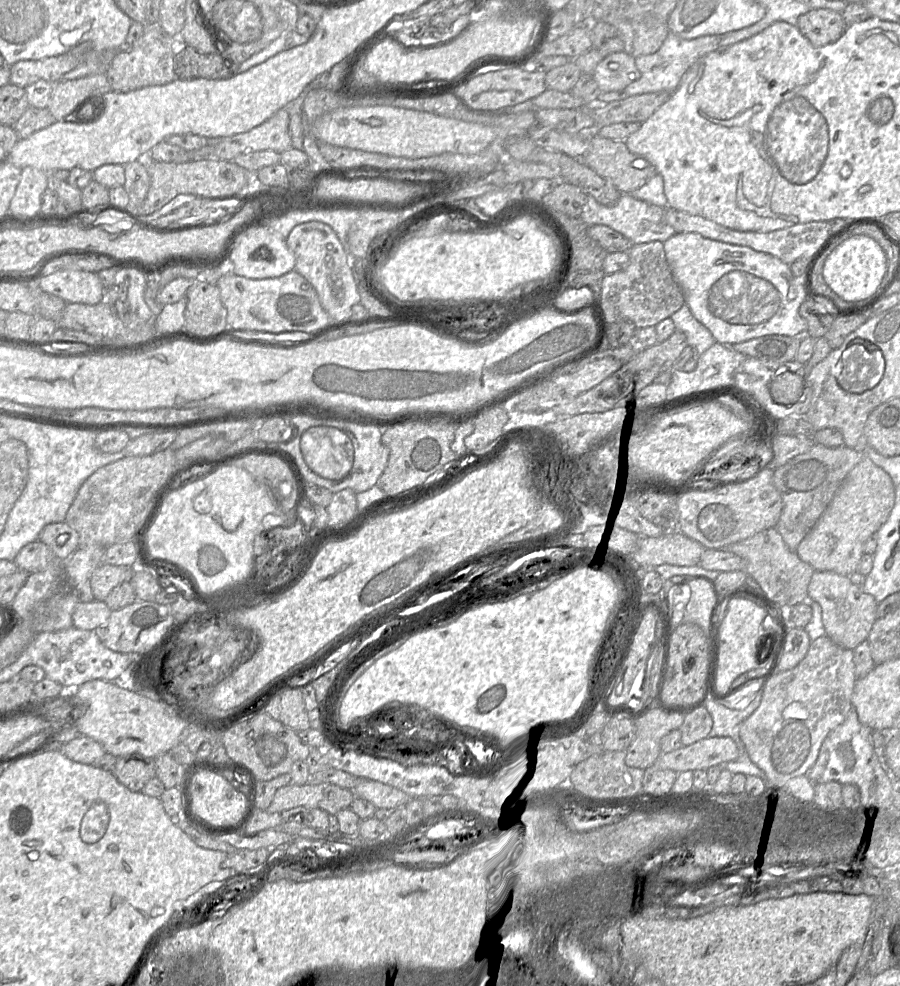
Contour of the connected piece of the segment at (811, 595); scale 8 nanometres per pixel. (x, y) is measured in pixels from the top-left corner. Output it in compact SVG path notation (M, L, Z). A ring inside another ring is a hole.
M815 571L808 585L808 600L821 606L822 622L829 637L837 645L854 650L868 639L870 630L877 619L878 602L851 583L849 577L830 571Z

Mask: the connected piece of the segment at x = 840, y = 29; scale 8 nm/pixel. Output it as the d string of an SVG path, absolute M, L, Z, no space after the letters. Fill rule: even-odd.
M811 9L798 18L800 32L816 47L834 43L848 27L841 13L826 9Z

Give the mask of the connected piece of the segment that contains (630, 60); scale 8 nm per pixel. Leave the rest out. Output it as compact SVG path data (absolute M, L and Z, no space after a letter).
M625 51L611 53L596 66L593 76L599 92L623 91L641 77L635 57Z

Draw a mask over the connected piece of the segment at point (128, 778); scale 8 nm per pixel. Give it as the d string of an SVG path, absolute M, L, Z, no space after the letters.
M141 754L117 757L112 772L128 789L139 792L151 778L156 776L155 758Z

